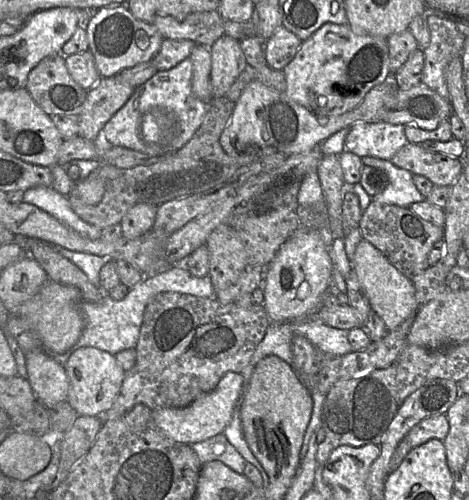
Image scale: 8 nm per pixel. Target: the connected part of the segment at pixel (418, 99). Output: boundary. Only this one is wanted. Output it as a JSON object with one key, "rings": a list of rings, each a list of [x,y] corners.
{"rings":[[[419,83],[408,90],[398,90],[396,106],[386,113],[382,122],[414,125],[432,130],[453,114],[449,100],[427,85]]]}

